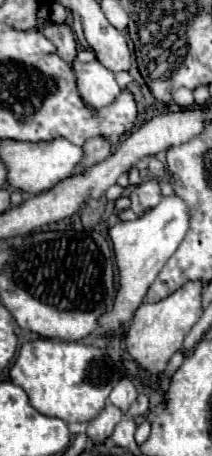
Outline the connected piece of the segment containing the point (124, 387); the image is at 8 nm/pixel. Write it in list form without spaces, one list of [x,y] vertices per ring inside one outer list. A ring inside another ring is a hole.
[[[122,376],[120,380],[118,380],[118,386],[112,390],[112,394],[110,394],[110,402],[114,404],[114,406],[118,406],[122,412],[126,412],[128,410],[128,406],[134,402],[138,398],[138,390],[136,390],[136,386],[126,378],[126,376]]]

